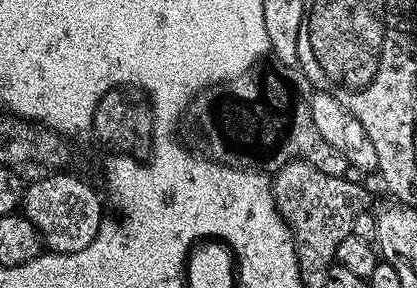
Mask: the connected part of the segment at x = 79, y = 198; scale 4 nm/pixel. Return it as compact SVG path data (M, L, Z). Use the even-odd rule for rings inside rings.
M48 174L31 184L25 185L20 196L21 215L28 217L32 226L36 226L42 235L42 243L51 252L72 254L76 250L84 250L96 238L102 225L104 200L94 193L90 184L85 184L78 174Z

